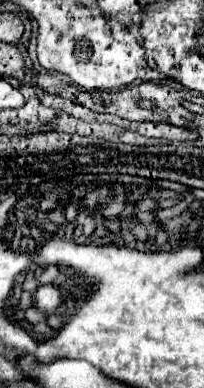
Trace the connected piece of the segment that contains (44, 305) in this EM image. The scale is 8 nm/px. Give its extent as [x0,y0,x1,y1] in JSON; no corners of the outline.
[34,286,64,314]

